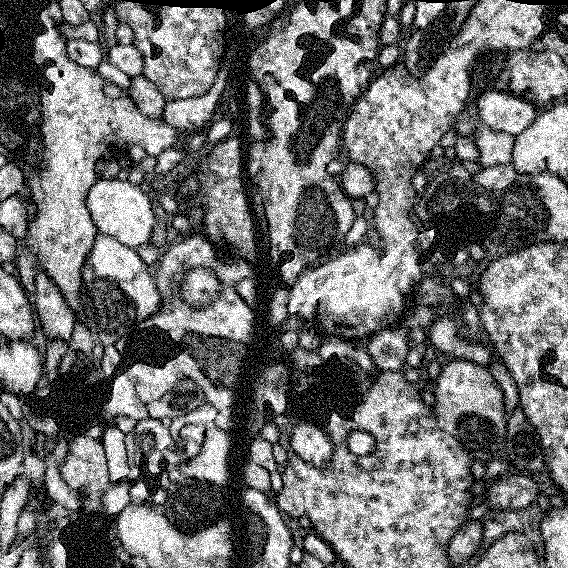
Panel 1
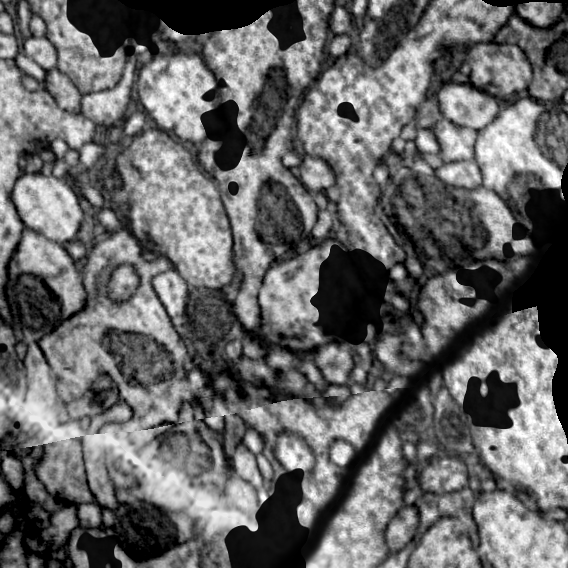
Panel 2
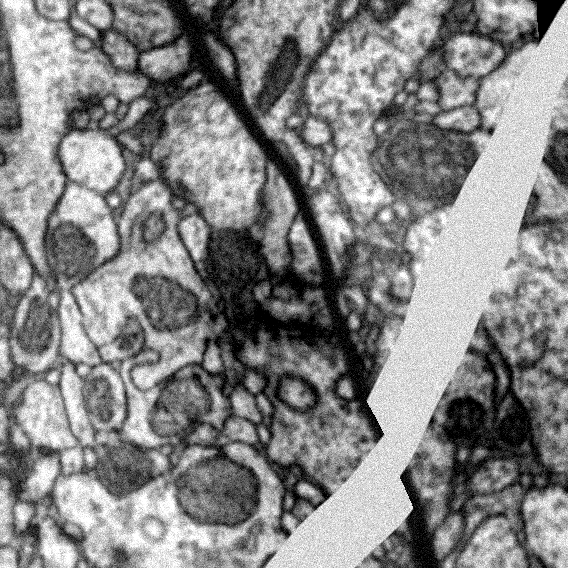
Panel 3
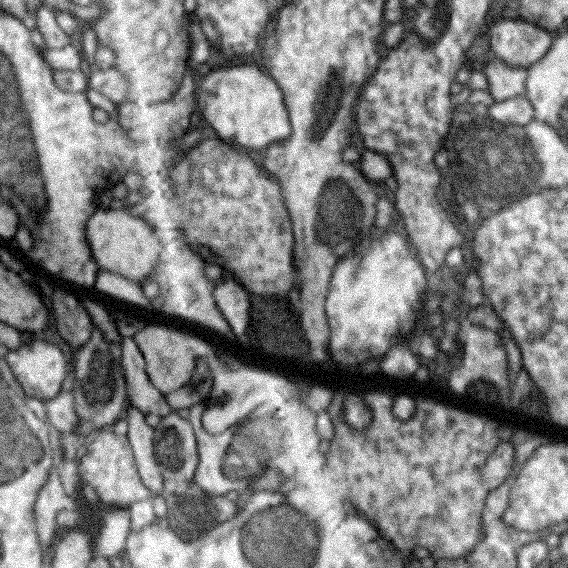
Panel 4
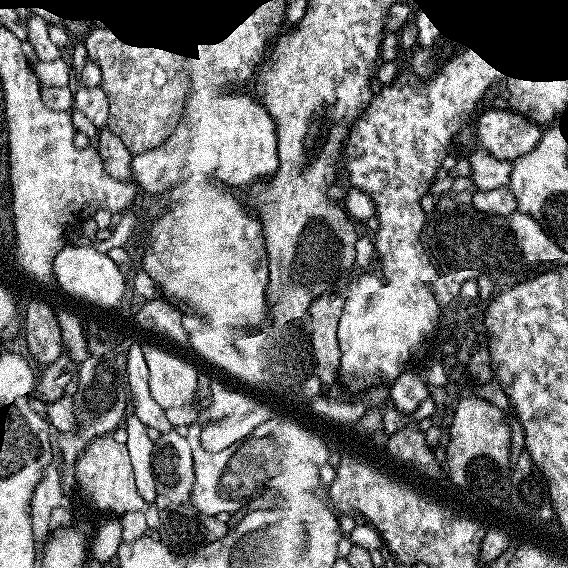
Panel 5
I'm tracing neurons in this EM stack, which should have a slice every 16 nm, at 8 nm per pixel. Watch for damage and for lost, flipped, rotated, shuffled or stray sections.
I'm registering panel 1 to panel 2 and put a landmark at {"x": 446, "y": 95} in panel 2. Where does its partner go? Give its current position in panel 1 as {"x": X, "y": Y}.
{"x": 485, "y": 102}

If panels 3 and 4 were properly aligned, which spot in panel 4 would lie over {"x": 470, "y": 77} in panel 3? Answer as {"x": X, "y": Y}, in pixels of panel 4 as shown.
{"x": 519, "y": 65}

